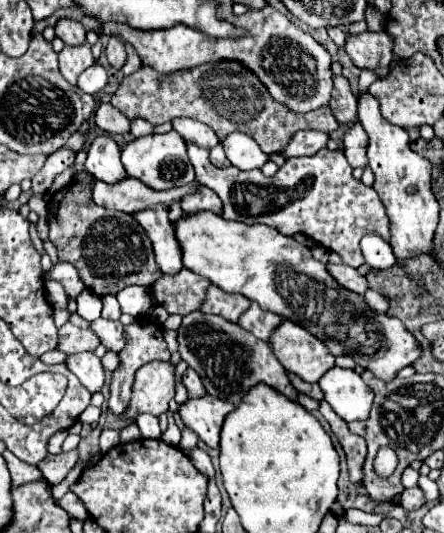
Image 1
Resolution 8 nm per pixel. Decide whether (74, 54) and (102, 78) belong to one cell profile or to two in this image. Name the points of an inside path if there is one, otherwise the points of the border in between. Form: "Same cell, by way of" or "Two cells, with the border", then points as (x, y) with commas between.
Two cells, with the border (75, 86), (77, 85), (77, 78), (88, 67), (94, 65), (94, 63), (97, 61)

